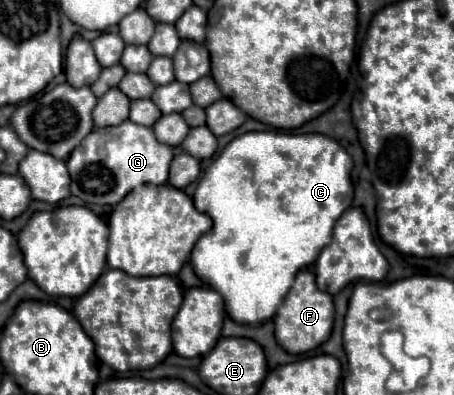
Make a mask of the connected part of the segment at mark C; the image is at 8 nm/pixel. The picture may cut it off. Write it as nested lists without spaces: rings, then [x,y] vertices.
[[[269,130],[237,136],[205,170],[193,202],[199,212],[213,220],[213,228],[197,240],[191,252],[191,266],[201,280],[225,296],[227,314],[235,322],[259,326],[277,314],[295,274],[317,260],[317,252],[333,236],[333,224],[351,206],[351,168],[351,156],[329,136]]]

